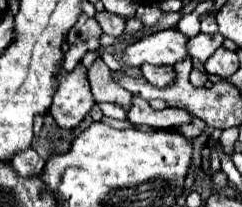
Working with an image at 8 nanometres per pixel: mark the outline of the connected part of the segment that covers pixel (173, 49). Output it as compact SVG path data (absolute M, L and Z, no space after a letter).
M165 29L131 43L123 51L121 61L123 65L137 67L137 69L145 63L175 65L177 61L187 57L185 43L187 43L187 37L183 33L179 33L177 29Z

